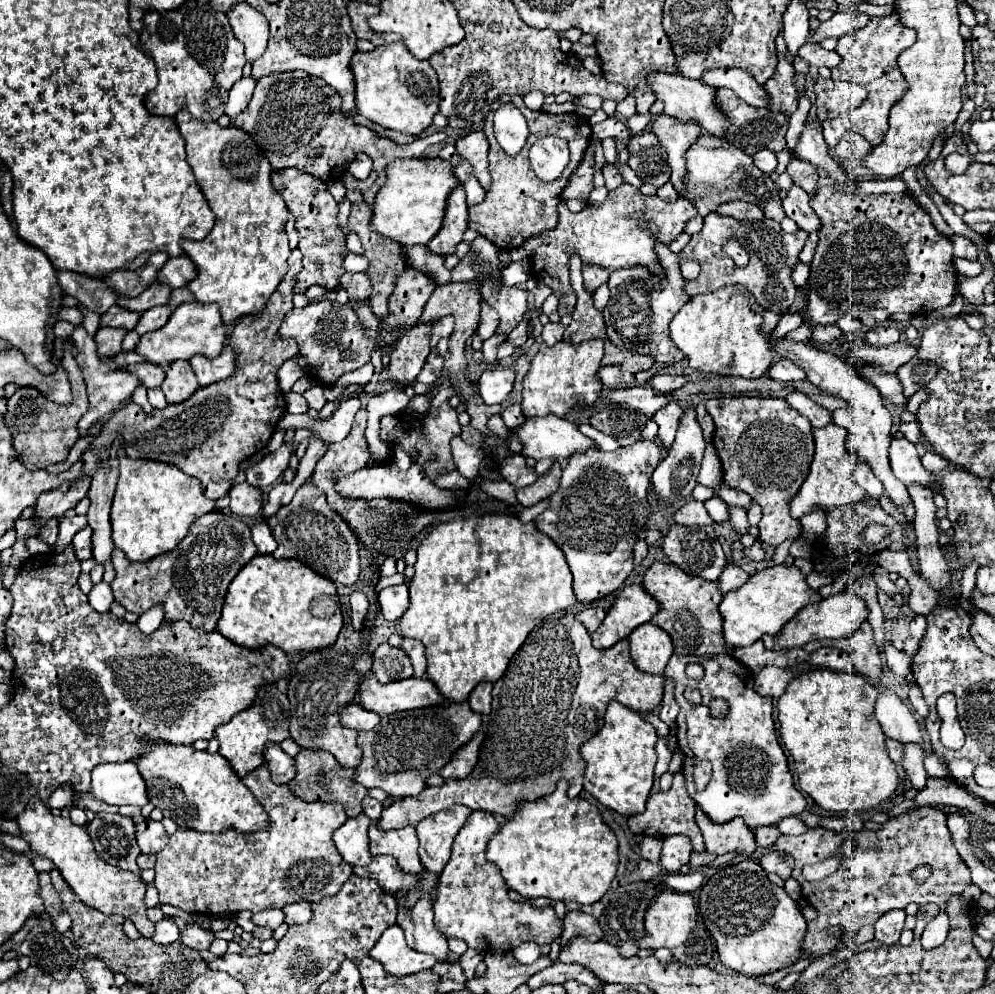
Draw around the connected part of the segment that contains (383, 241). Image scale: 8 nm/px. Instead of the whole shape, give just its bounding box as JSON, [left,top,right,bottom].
[348,204,406,318]

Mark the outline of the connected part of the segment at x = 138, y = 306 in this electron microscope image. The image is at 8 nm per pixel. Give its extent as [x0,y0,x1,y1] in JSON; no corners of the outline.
[116,282,170,314]

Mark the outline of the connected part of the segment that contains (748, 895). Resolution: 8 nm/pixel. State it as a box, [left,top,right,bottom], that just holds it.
[700,858,806,976]

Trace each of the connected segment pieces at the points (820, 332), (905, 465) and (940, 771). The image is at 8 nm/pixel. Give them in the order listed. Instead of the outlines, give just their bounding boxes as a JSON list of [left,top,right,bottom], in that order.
[[806,320,842,344],[890,438,936,486],[924,754,948,778]]

